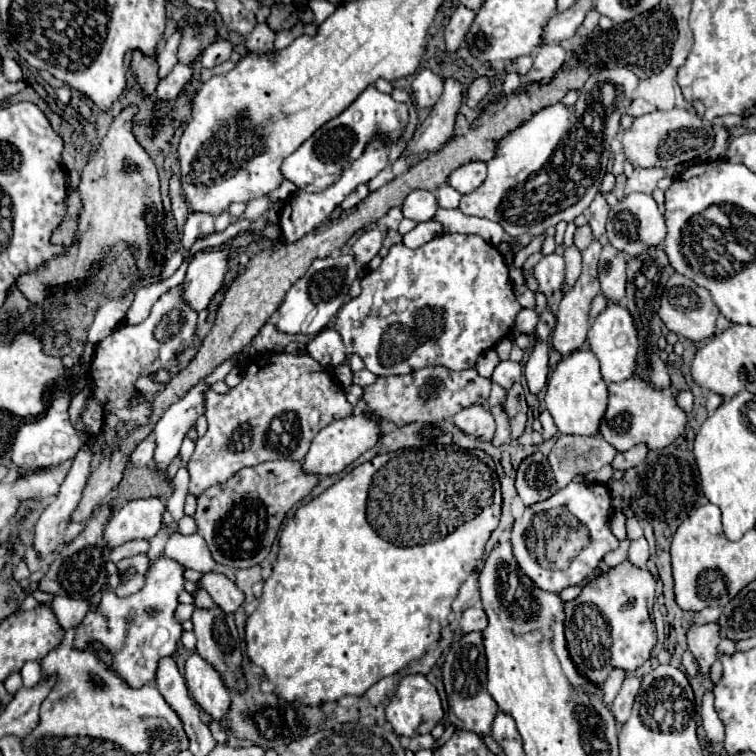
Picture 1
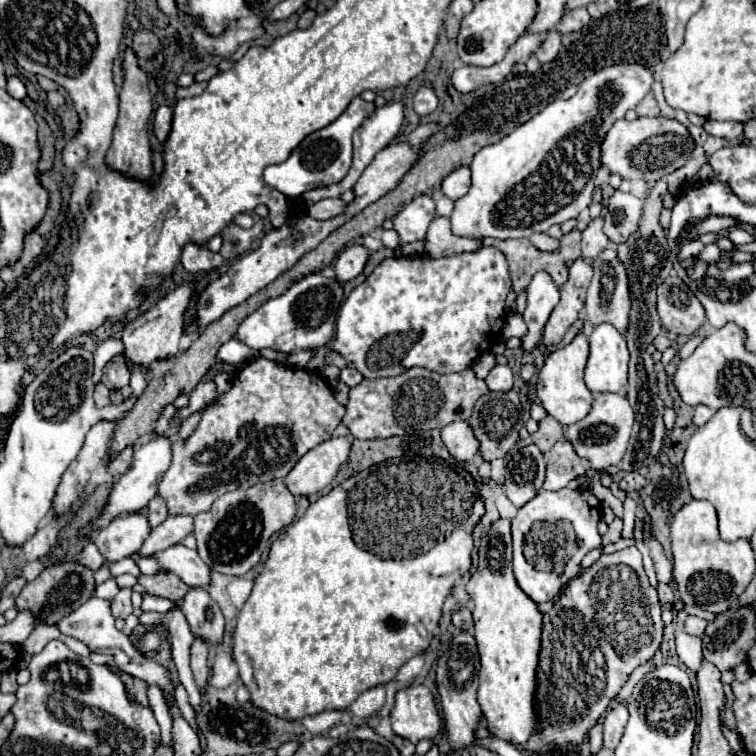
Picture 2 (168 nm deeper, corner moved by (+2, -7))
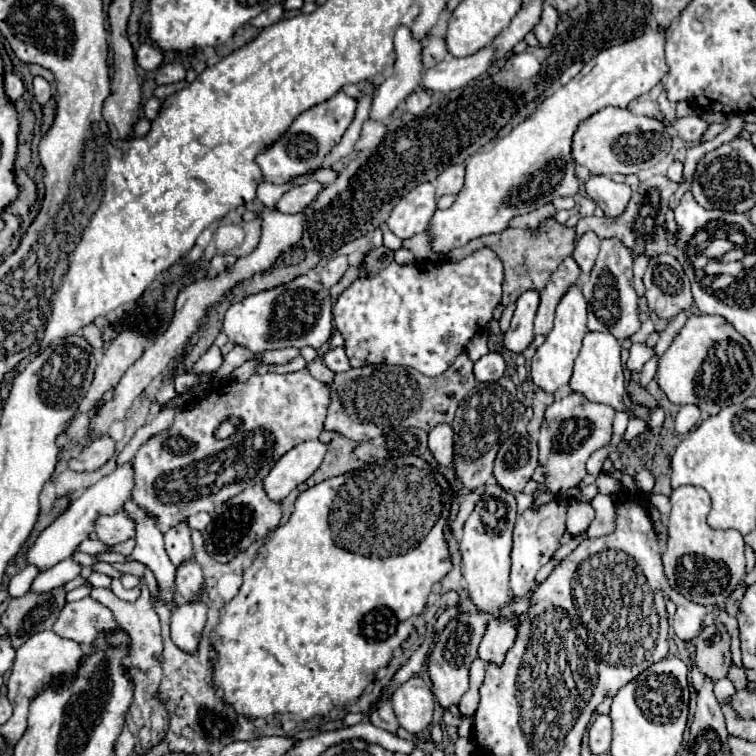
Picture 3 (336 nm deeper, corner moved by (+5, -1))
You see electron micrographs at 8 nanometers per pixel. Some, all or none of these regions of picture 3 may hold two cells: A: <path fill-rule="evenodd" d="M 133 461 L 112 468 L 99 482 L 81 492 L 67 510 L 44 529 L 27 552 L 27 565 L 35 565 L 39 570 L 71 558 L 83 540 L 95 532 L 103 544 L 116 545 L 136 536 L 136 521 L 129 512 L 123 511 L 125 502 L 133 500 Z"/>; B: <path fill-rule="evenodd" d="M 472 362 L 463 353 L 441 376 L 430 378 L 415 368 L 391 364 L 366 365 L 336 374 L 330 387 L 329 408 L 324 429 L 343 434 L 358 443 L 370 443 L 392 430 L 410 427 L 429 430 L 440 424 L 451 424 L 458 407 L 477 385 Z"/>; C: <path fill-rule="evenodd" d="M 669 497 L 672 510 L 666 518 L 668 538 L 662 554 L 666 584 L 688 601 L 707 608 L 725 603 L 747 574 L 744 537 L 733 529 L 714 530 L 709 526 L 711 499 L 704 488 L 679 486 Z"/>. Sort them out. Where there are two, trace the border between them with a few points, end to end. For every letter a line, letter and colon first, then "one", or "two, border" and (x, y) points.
A: two, border (122, 511), (100, 516), (94, 523), (95, 531)
B: one
C: one

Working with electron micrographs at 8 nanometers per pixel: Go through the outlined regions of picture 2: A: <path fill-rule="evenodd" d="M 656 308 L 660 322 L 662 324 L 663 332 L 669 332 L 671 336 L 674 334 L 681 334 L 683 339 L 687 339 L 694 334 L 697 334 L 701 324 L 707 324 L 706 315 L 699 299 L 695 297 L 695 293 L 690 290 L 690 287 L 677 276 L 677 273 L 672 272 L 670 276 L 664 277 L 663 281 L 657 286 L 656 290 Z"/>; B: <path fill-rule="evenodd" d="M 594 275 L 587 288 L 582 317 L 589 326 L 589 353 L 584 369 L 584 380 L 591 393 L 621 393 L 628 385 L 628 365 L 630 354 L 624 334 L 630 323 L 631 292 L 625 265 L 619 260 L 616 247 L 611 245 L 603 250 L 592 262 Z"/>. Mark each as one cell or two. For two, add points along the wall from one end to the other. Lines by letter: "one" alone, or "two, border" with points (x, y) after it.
A: one
B: two, border (590, 328), (599, 323), (607, 322), (623, 335)

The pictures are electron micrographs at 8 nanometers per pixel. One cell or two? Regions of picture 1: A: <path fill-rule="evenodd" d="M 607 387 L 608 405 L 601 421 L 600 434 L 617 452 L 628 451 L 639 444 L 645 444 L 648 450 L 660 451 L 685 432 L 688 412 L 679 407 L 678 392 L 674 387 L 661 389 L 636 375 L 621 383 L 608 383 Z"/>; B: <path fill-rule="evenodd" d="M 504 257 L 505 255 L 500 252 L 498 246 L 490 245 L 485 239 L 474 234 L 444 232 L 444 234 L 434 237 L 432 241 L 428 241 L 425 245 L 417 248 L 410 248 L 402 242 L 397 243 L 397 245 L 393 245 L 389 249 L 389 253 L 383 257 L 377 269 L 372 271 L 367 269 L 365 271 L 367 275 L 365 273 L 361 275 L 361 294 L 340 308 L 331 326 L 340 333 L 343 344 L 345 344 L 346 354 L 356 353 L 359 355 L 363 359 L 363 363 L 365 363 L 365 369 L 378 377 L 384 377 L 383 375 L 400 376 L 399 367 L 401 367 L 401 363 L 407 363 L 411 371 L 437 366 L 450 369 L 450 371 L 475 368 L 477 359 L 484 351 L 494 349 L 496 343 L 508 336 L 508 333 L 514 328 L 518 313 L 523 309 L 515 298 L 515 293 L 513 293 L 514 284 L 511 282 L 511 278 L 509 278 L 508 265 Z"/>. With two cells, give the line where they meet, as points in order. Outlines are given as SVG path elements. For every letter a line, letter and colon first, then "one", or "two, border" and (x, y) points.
A: one
B: one

